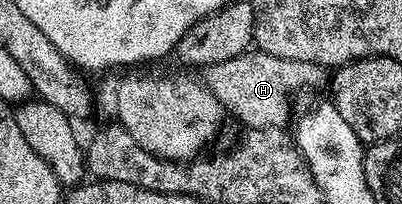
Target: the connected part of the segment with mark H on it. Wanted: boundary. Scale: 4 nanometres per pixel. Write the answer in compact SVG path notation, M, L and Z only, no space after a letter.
M249 49L235 58L205 68L202 73L202 81L219 97L225 110L234 111L235 115L244 123L243 126L254 129L285 126L290 113L290 95L302 87L318 84L322 75L322 69L315 63L274 57L259 49Z

